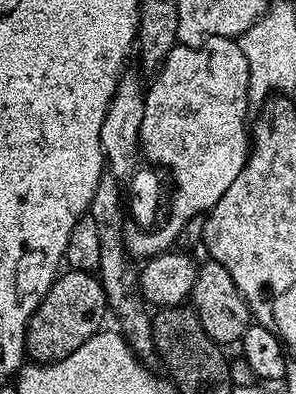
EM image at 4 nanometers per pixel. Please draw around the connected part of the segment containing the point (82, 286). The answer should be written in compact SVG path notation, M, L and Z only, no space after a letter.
M67 269L55 278L50 291L28 320L26 353L36 362L58 362L76 352L80 344L103 329L102 317L108 314L108 299L102 279L94 274Z

